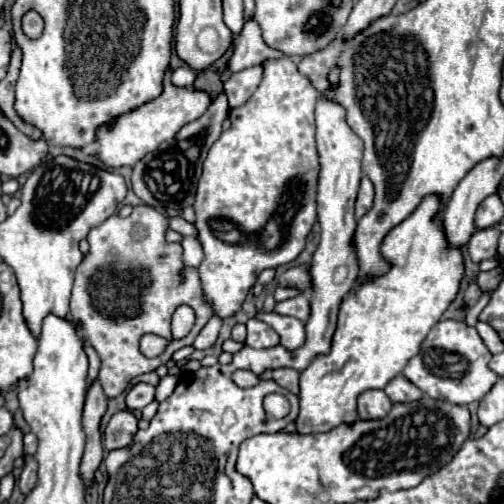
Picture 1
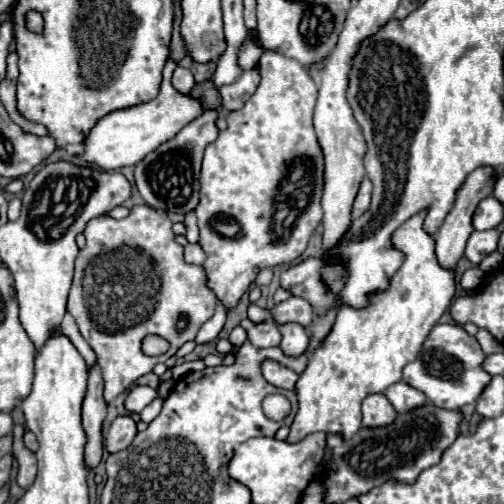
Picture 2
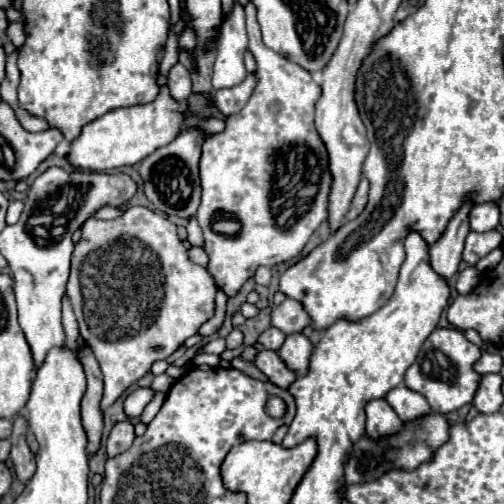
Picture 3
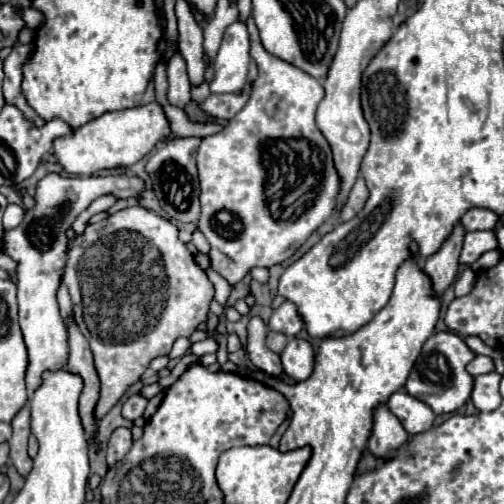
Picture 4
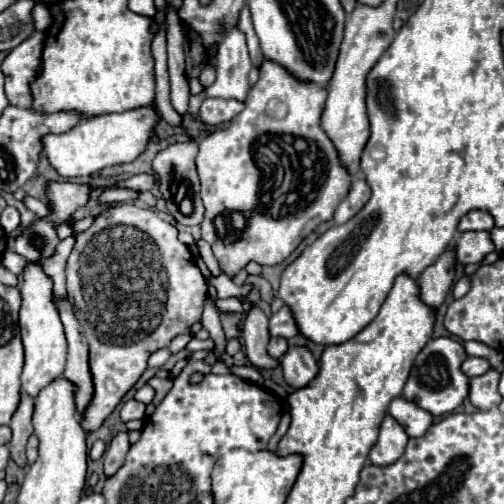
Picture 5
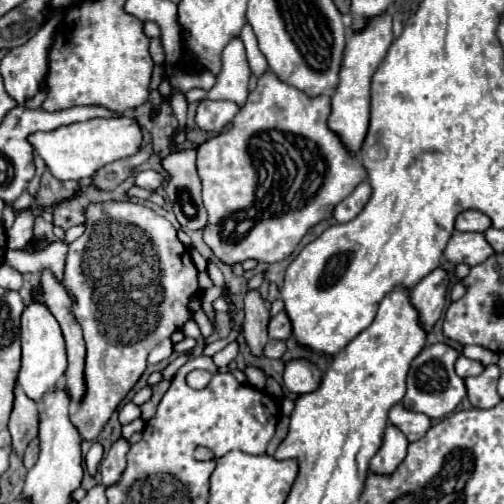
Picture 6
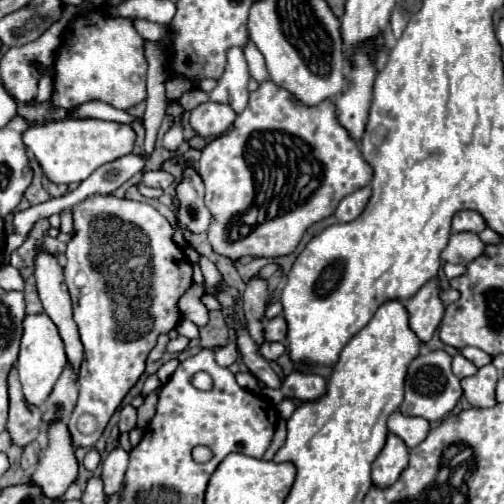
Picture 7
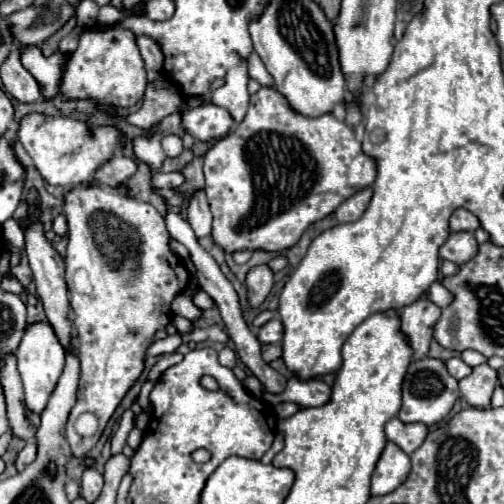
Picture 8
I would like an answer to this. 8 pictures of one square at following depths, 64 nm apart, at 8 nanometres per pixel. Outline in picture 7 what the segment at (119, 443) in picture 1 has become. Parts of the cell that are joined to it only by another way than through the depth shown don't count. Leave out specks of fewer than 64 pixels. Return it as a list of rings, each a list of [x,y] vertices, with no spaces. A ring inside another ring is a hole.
[[[116,446],[110,456],[102,462],[102,480],[104,480],[104,494],[106,494],[106,502],[120,490],[122,482],[124,482],[124,474],[128,468],[128,454]]]

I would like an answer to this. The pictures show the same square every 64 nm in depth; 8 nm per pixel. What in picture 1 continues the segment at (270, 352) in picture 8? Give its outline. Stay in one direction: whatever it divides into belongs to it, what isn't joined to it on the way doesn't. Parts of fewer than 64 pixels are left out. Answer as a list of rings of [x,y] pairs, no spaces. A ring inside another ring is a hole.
[[[250,318],[246,322],[246,328],[248,328],[246,344],[252,348],[272,348],[280,342],[280,336],[276,334],[276,330],[256,318]]]

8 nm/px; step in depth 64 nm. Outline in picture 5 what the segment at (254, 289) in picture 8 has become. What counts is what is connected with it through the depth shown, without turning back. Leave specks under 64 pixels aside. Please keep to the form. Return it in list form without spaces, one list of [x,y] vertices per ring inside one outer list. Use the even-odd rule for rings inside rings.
[[[252,304],[252,308],[248,310],[242,336],[244,336],[244,342],[246,342],[248,360],[256,368],[274,368],[278,364],[278,360],[268,356],[268,352],[266,352],[266,342],[270,340],[268,316],[256,304]]]

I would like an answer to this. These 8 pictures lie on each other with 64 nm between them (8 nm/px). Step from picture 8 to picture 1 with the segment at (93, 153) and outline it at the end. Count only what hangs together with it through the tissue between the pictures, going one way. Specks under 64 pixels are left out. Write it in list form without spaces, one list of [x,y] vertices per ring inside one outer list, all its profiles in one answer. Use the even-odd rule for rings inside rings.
[[[168,66],[168,72],[164,76],[164,90],[156,100],[142,104],[140,108],[134,108],[132,112],[126,112],[124,116],[118,116],[116,120],[110,120],[108,124],[102,124],[98,128],[96,158],[104,166],[110,166],[110,168],[134,166],[148,152],[154,152],[162,142],[174,138],[184,124],[194,122],[208,110],[212,100],[206,92],[200,92],[194,88],[176,88],[170,84],[170,78],[172,78],[172,68]]]

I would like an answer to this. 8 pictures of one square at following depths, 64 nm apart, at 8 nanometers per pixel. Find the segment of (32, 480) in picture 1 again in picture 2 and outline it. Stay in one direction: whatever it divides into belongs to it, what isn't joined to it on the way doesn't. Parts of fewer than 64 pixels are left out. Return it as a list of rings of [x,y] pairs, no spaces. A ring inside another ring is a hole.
[[[16,424],[14,426],[14,446],[12,446],[12,454],[18,462],[16,482],[26,490],[30,486],[30,482],[36,478],[36,456],[34,456],[34,452],[30,452],[24,446],[22,436],[24,436],[24,426]]]

